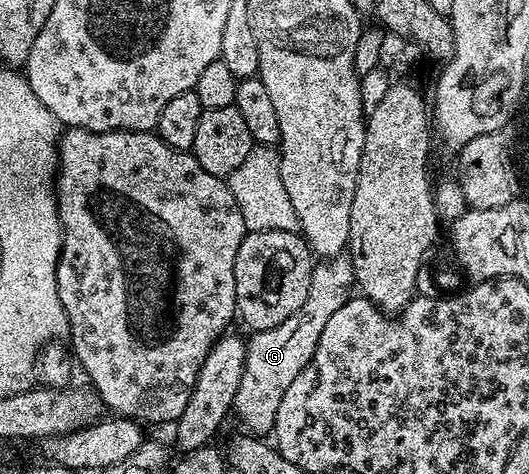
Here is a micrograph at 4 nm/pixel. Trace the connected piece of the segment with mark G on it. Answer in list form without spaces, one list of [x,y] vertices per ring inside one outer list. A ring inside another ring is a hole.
[[[339,256],[319,261],[312,272],[312,284],[308,284],[308,300],[284,320],[284,324],[276,324],[276,328],[259,330],[249,335],[246,343],[246,359],[244,360],[244,376],[240,376],[240,388],[236,388],[233,413],[243,422],[245,429],[254,436],[266,436],[273,431],[276,411],[280,408],[280,400],[284,400],[284,392],[292,385],[292,380],[304,372],[304,368],[312,360],[316,352],[316,344],[320,344],[320,336],[328,324],[328,319],[335,314],[352,297],[355,289],[354,269],[349,257]]]

